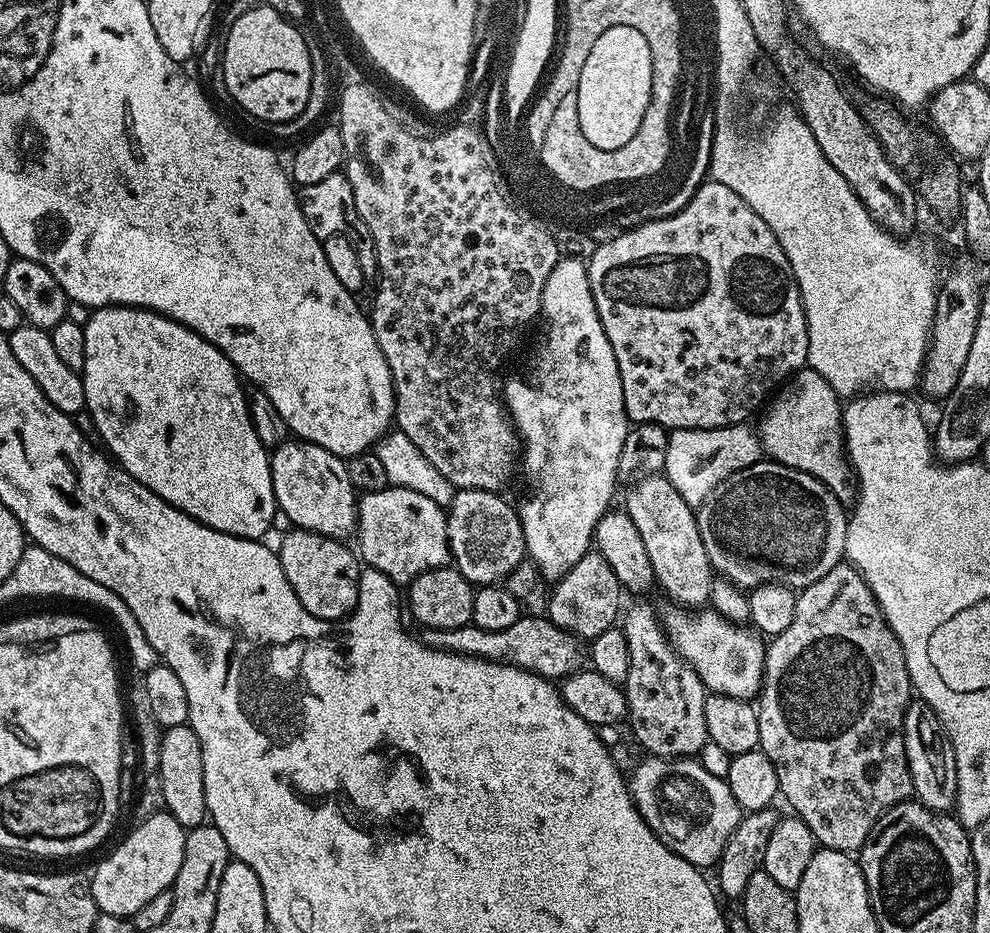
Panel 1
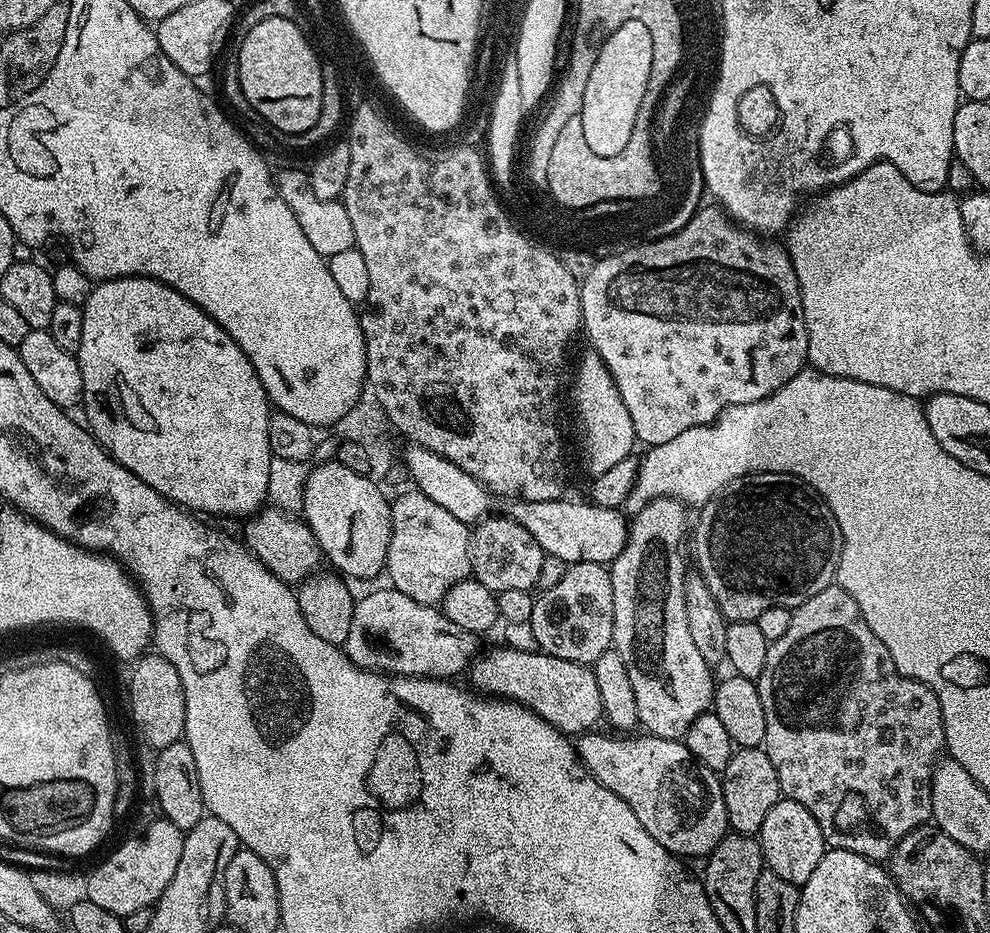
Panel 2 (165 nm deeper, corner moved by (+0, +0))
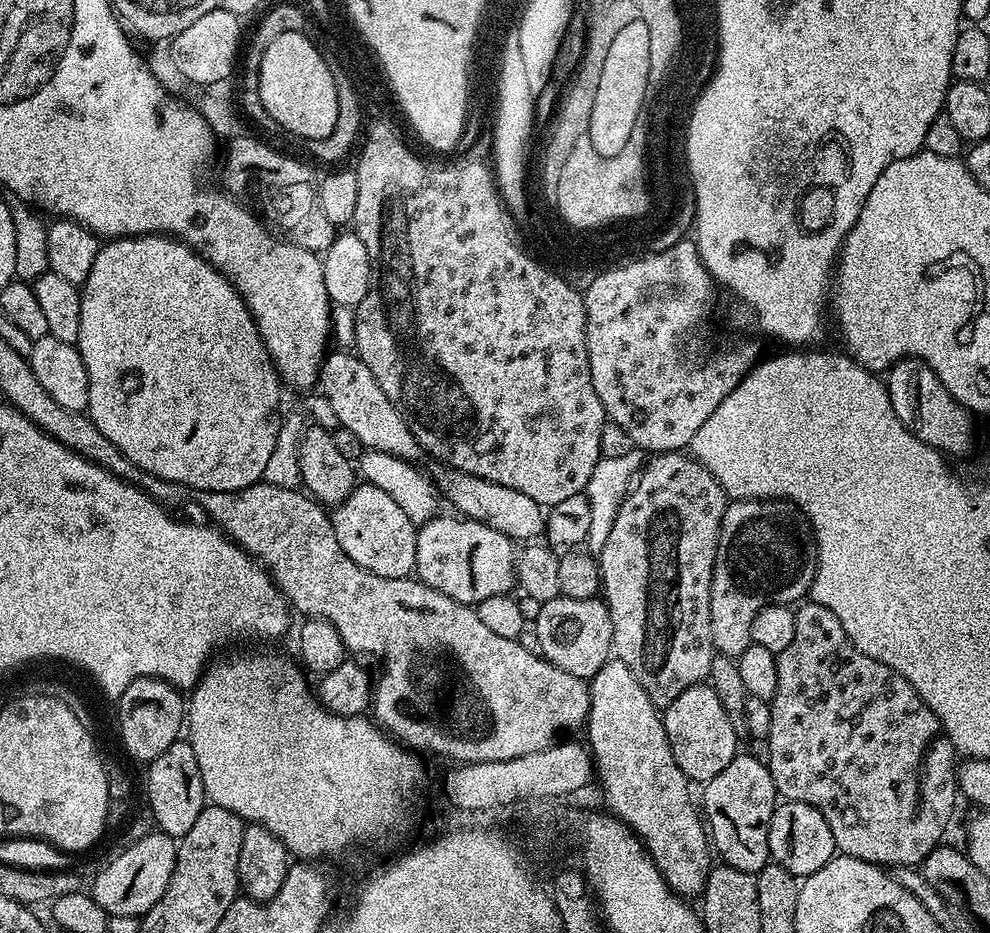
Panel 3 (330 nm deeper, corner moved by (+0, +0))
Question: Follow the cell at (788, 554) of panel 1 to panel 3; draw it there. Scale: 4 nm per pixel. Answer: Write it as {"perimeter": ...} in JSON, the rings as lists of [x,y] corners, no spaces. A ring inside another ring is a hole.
{"perimeter":[[[783,499],[732,500],[722,514],[718,530],[718,550],[712,567],[710,586],[710,634],[712,647],[721,656],[738,658],[752,643],[750,626],[758,610],[771,604],[795,605],[811,593],[816,577],[816,537],[812,525],[795,504]]]}

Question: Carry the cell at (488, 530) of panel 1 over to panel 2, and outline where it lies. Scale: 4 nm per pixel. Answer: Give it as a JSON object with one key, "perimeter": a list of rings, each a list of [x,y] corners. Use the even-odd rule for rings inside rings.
{"perimeter":[[[485,518],[471,529],[472,576],[486,590],[497,594],[506,590],[532,592],[539,585],[544,551],[530,538],[530,530],[511,518]]]}

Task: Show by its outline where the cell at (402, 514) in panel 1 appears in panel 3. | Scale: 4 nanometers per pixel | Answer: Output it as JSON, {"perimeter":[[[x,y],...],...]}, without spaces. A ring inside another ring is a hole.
{"perimeter":[[[437,514],[417,527],[415,575],[426,586],[463,604],[475,606],[491,596],[509,595],[516,584],[517,545],[506,534],[502,534],[482,522],[452,516]]]}

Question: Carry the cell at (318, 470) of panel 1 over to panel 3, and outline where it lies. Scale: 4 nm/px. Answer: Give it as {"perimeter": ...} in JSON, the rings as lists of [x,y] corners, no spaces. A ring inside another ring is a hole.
{"perimeter":[[[367,482],[357,483],[352,493],[331,509],[330,515],[334,534],[338,534],[338,546],[342,546],[342,550],[346,550],[360,568],[382,578],[408,578],[413,575],[417,525],[406,518],[405,512],[394,498],[390,498],[390,494]]]}

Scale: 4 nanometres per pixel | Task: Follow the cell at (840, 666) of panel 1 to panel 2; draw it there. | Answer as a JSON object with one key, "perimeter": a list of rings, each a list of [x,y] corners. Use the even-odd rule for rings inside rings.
{"perimeter":[[[833,586],[793,608],[786,634],[769,643],[766,666],[755,682],[762,698],[762,714],[766,714],[766,734],[762,747],[778,774],[781,793],[814,814],[814,822],[818,822],[828,848],[850,850],[865,856],[867,860],[884,862],[891,857],[898,842],[906,838],[906,834],[932,820],[932,771],[945,751],[944,723],[938,698],[922,682],[909,680],[896,669],[886,646],[876,637],[874,630],[870,630],[866,618],[862,618],[862,610],[858,610],[858,602],[854,602],[850,594],[843,592],[839,586]]]}

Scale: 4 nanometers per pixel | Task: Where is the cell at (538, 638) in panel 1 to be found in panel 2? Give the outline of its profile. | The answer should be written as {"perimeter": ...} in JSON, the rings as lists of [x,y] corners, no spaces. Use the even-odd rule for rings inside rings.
{"perimeter":[[[385,586],[369,596],[359,597],[354,606],[354,618],[350,618],[350,634],[346,634],[343,649],[346,655],[367,672],[379,672],[394,676],[418,676],[422,680],[447,680],[460,678],[469,671],[473,660],[477,659],[477,637],[471,632],[462,632],[453,628],[452,624],[439,607],[422,602],[414,602],[414,598],[406,598],[398,589]]]}

